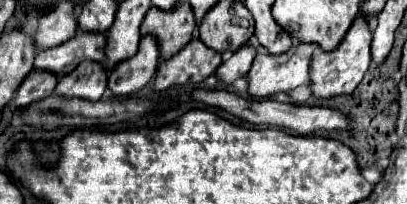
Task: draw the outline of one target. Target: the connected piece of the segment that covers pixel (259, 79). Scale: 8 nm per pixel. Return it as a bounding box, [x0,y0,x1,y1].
[247,44,317,98]

